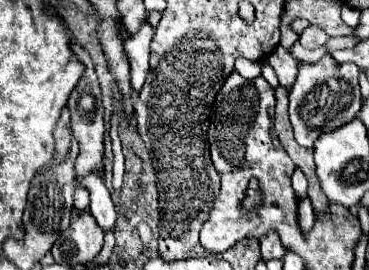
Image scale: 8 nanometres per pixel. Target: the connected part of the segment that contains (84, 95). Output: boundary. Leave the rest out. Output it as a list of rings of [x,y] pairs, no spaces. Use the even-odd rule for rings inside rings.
[[[71,42],[71,52],[83,62],[85,72],[77,84],[77,88],[71,92],[69,96],[69,110],[71,110],[71,126],[73,126],[73,134],[79,142],[79,156],[75,162],[75,170],[77,176],[83,176],[83,172],[89,172],[89,168],[103,168],[103,132],[105,132],[105,124],[103,124],[103,106],[101,106],[101,90],[99,90],[99,82],[97,82],[97,74],[93,70],[93,62],[89,58],[89,52],[79,44],[79,42]]]

